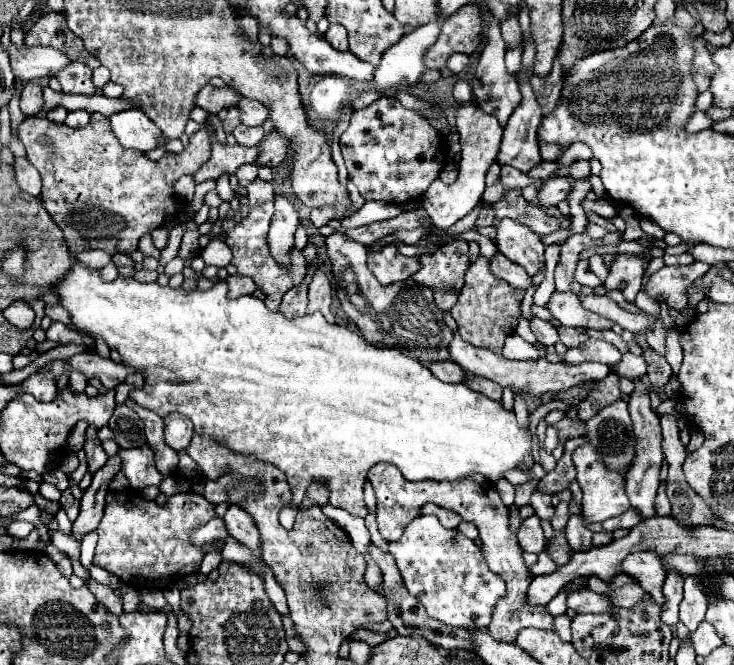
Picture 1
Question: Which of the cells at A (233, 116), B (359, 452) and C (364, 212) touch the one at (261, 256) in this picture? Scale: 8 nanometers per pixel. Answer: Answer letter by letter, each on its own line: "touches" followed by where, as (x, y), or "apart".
A: apart
B: touches (267, 307)
C: apart

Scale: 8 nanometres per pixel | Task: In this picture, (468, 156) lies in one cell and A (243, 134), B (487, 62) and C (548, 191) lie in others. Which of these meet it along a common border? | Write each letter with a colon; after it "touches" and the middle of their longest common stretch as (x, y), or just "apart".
A: apart
B: touches (485, 112)
C: apart

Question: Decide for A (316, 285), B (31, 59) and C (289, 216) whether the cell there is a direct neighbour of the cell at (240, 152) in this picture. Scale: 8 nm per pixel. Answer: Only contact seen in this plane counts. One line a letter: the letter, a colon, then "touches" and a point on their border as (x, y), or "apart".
A: apart
B: apart
C: apart

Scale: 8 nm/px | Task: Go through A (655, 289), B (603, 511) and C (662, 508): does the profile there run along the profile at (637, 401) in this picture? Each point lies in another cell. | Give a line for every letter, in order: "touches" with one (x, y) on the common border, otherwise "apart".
A: apart
B: touches (625, 492)
C: touches (655, 498)

